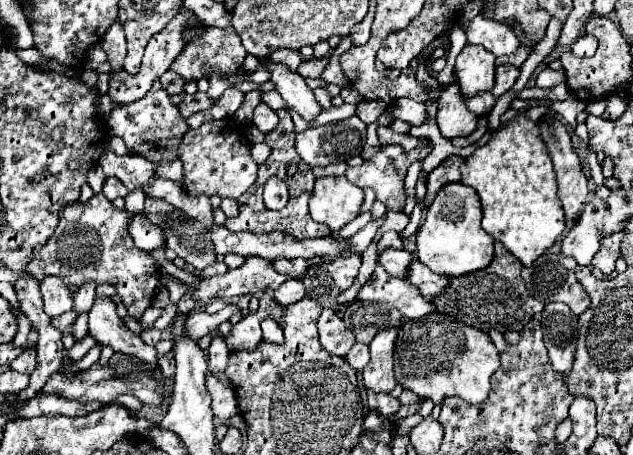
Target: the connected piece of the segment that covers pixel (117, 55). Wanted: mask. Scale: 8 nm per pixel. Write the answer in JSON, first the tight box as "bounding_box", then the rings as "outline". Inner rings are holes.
{"bounding_box":[101,23,125,71],"outline":[[[113,23],[113,27],[109,27],[109,31],[105,33],[101,47],[105,49],[109,63],[113,67],[113,71],[119,71],[119,67],[123,67],[123,59],[125,59],[125,33],[121,23]]]}

